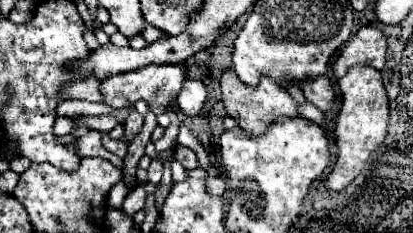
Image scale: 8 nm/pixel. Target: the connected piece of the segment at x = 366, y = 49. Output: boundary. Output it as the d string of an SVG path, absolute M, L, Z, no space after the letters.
M362 26L354 38L350 38L334 64L334 74L342 78L354 64L370 64L376 70L384 68L386 62L386 36L374 26Z

